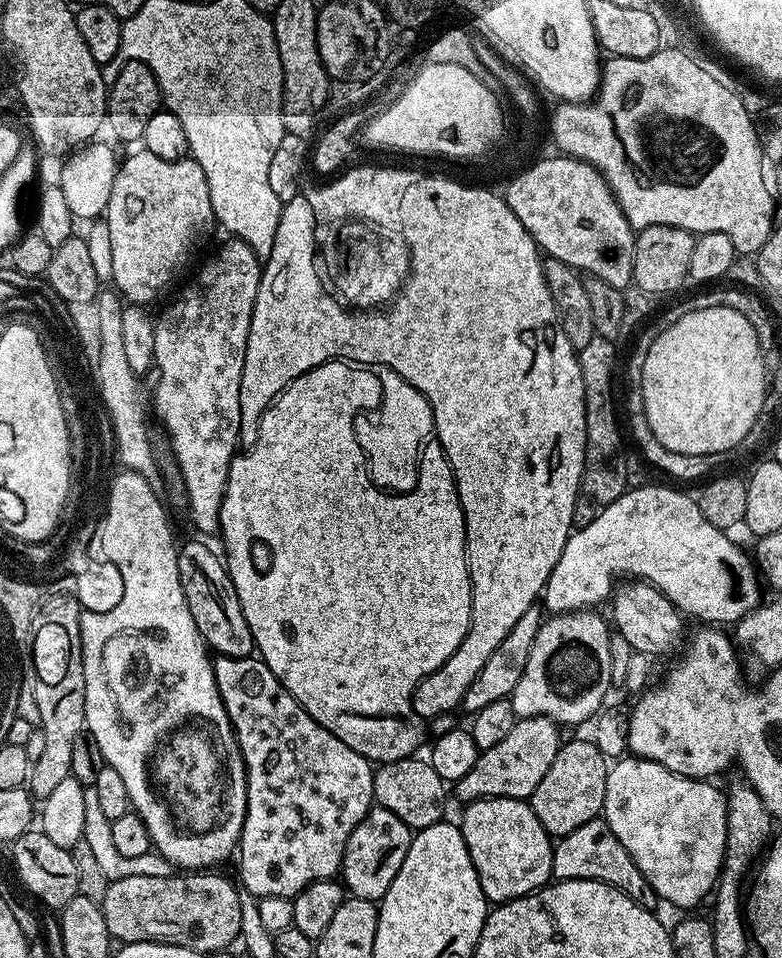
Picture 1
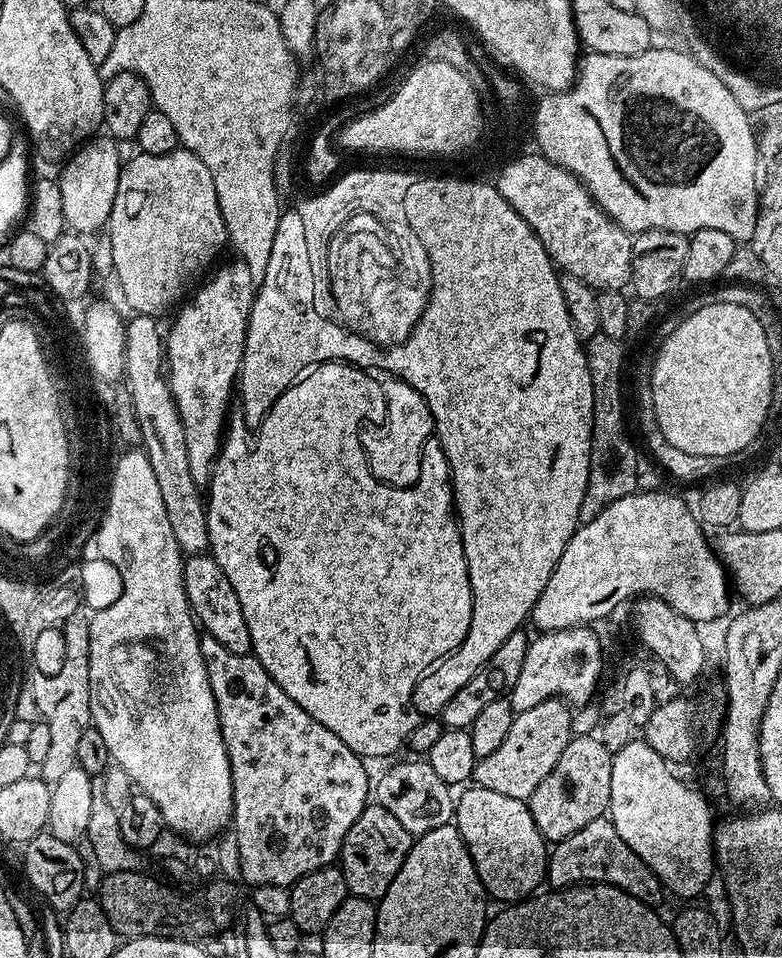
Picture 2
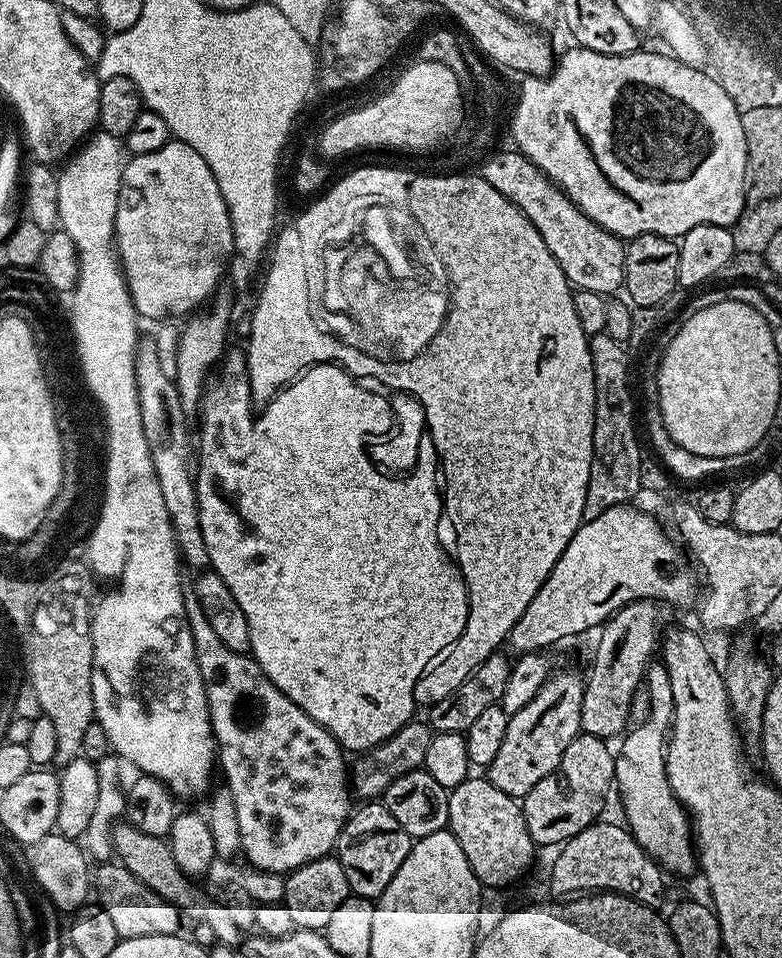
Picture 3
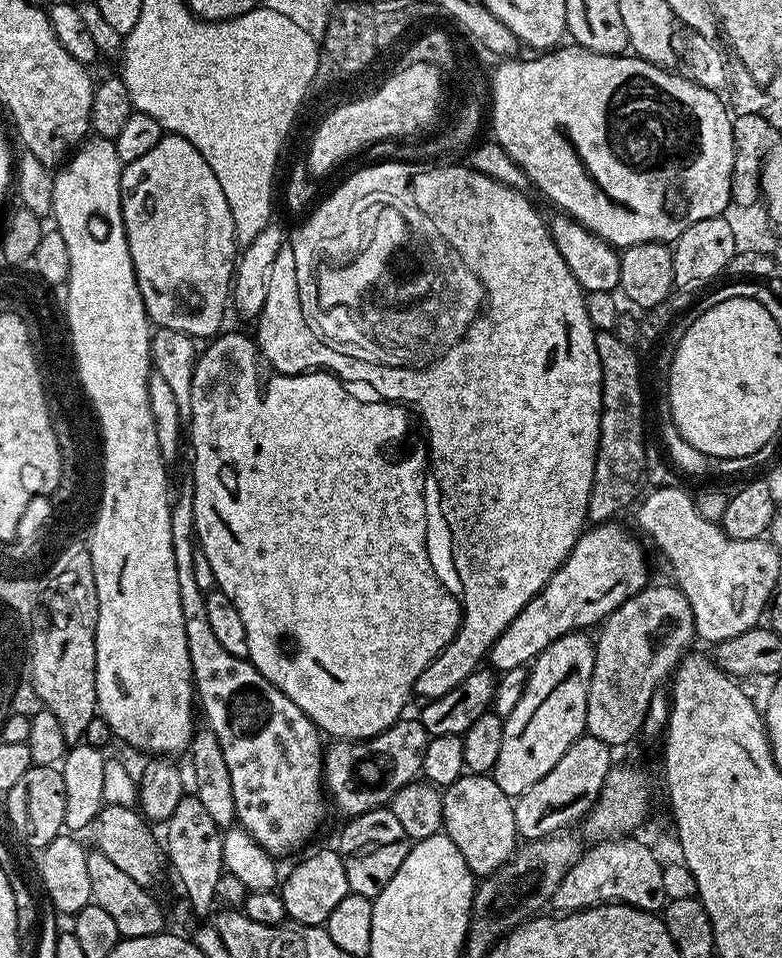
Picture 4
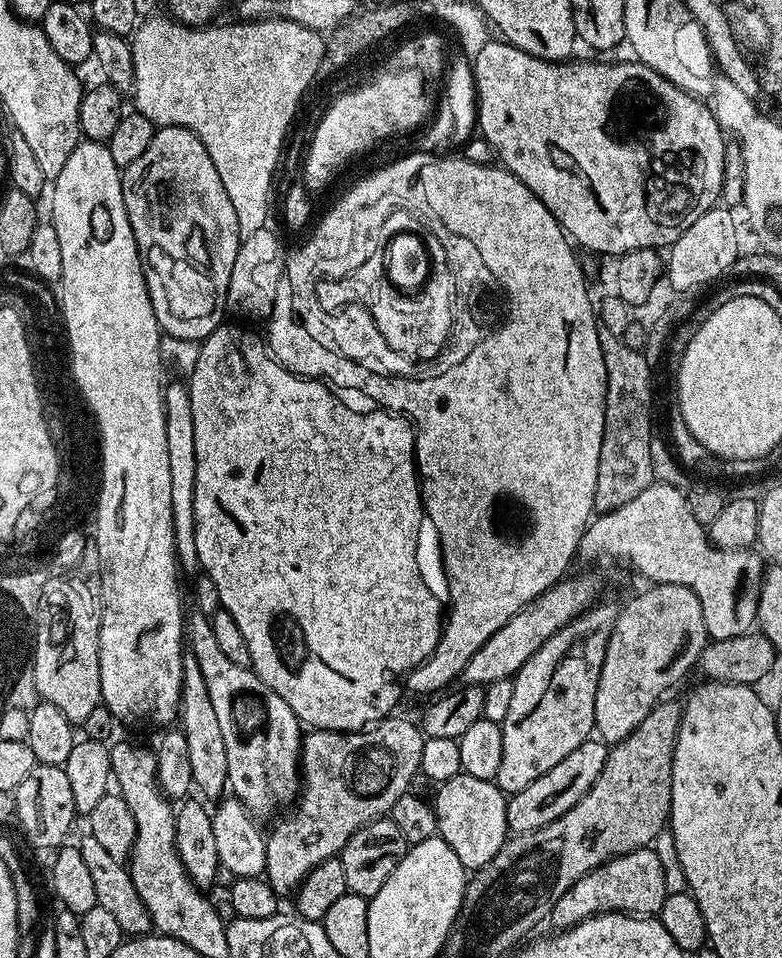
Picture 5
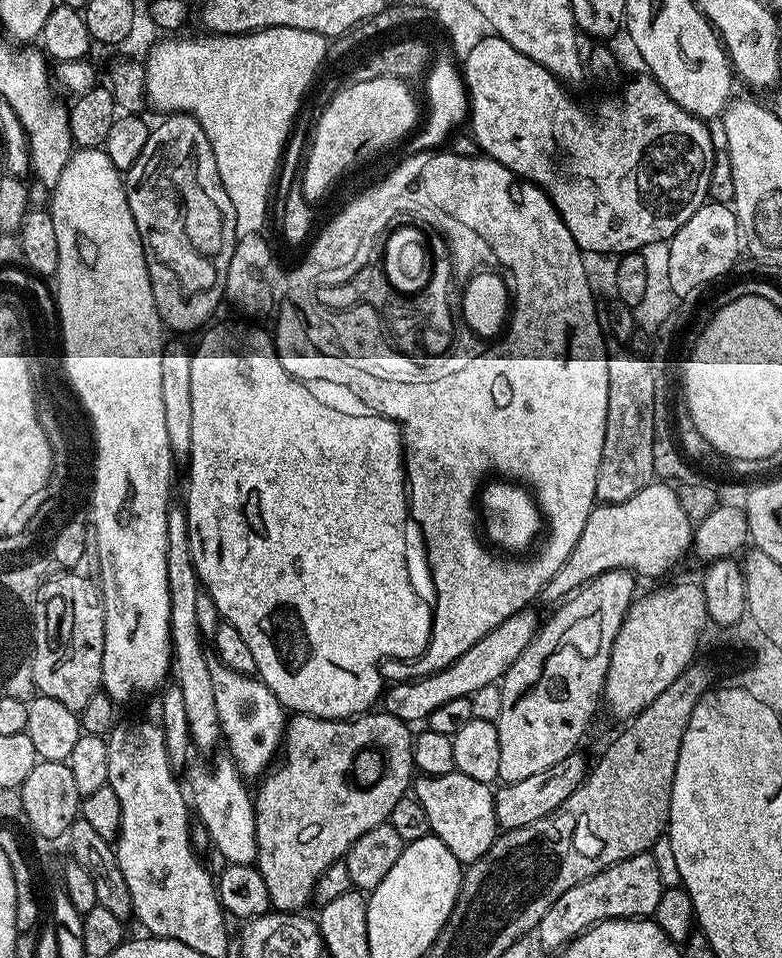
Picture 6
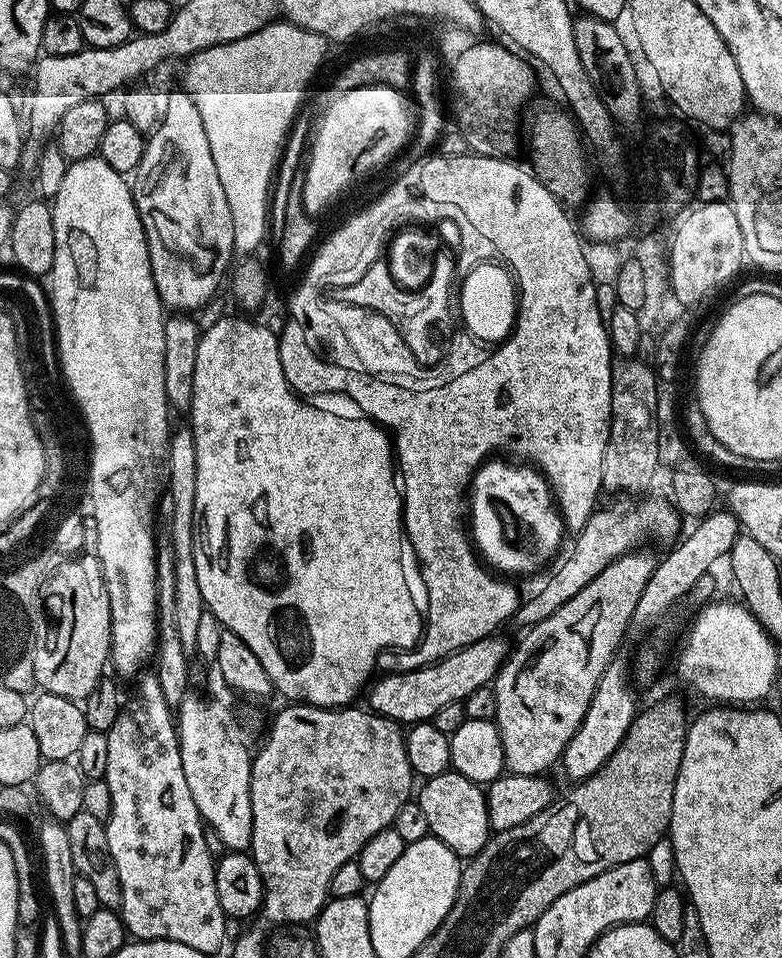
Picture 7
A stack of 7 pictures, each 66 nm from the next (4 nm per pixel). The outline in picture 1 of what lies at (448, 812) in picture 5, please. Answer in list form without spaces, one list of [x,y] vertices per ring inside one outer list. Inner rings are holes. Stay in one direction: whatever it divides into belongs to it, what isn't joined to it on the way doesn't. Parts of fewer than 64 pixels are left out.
[[[490,798],[489,800],[473,800],[463,805],[464,813],[458,819],[458,827],[466,842],[466,850],[470,854],[470,862],[474,862],[474,870],[478,874],[478,882],[482,882],[484,897],[493,905],[505,904],[507,900],[519,900],[521,896],[530,896],[540,891],[553,879],[552,849],[553,837],[538,822],[538,814],[534,814],[528,800],[514,798]]]

